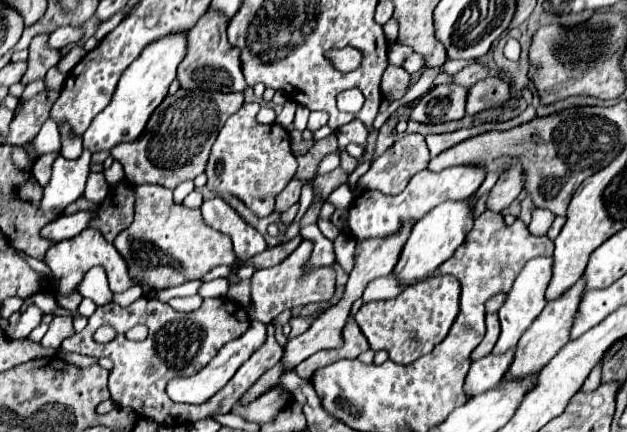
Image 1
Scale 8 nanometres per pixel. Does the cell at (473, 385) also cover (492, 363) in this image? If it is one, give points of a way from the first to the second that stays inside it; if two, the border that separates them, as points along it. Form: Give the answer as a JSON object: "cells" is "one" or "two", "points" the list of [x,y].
{"cells":"one","points":[[489,380]]}

